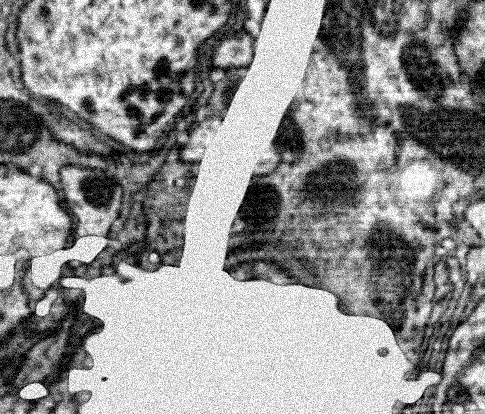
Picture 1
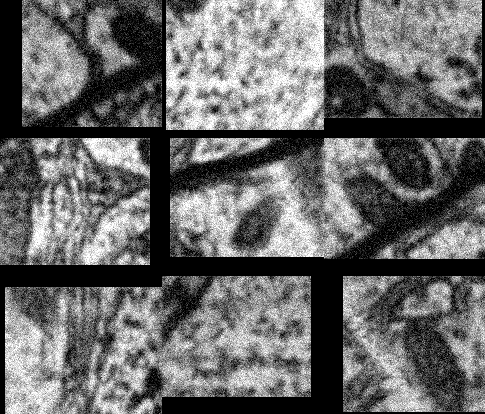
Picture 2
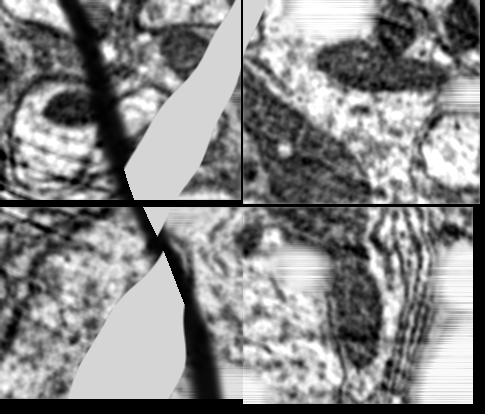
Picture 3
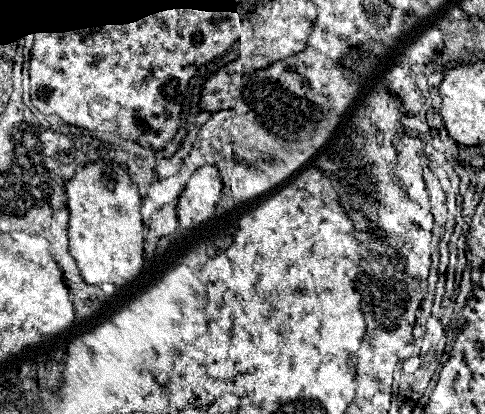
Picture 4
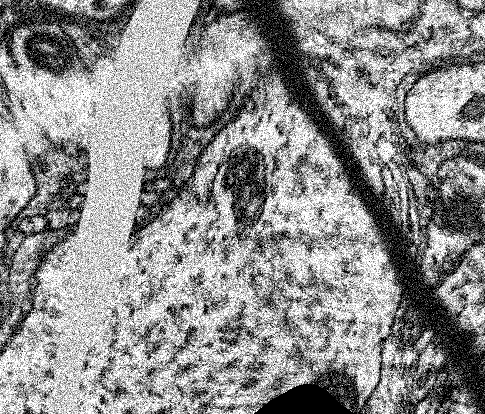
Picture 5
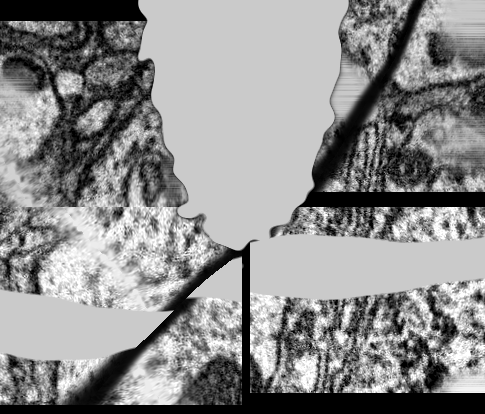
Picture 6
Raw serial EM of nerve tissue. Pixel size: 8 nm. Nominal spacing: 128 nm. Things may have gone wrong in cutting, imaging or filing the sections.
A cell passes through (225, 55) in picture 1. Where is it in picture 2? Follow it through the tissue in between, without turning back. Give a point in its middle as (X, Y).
(433, 301)

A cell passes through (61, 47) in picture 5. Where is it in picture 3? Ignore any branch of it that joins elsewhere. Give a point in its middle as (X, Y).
(54, 120)

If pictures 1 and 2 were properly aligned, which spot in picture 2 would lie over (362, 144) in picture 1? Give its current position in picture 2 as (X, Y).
(333, 246)

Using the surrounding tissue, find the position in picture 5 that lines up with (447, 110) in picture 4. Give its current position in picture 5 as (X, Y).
(414, 114)

